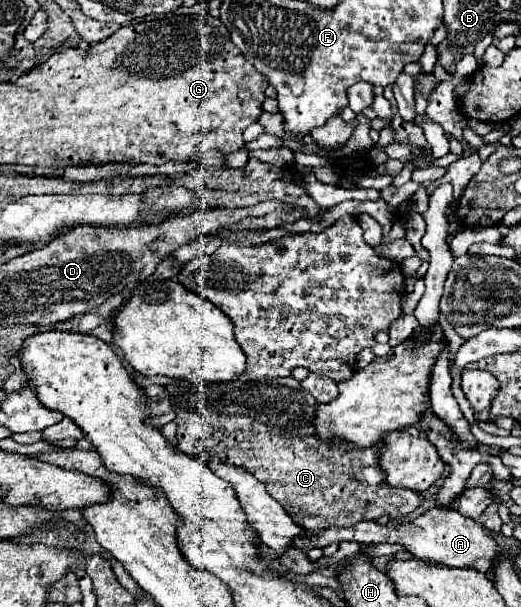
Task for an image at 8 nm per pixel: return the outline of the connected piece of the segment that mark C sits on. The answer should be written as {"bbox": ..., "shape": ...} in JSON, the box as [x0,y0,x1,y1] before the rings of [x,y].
{"bbox":[167,377,423,533],"shape":[[[293,377],[219,385],[181,381],[167,385],[167,391],[177,413],[179,449],[189,455],[207,453],[247,469],[305,531],[319,533],[331,525],[351,527],[361,521],[377,521],[383,515],[397,521],[423,503],[423,497],[411,489],[383,485],[375,447],[351,449],[339,441],[319,441],[311,429],[317,401]]]}

